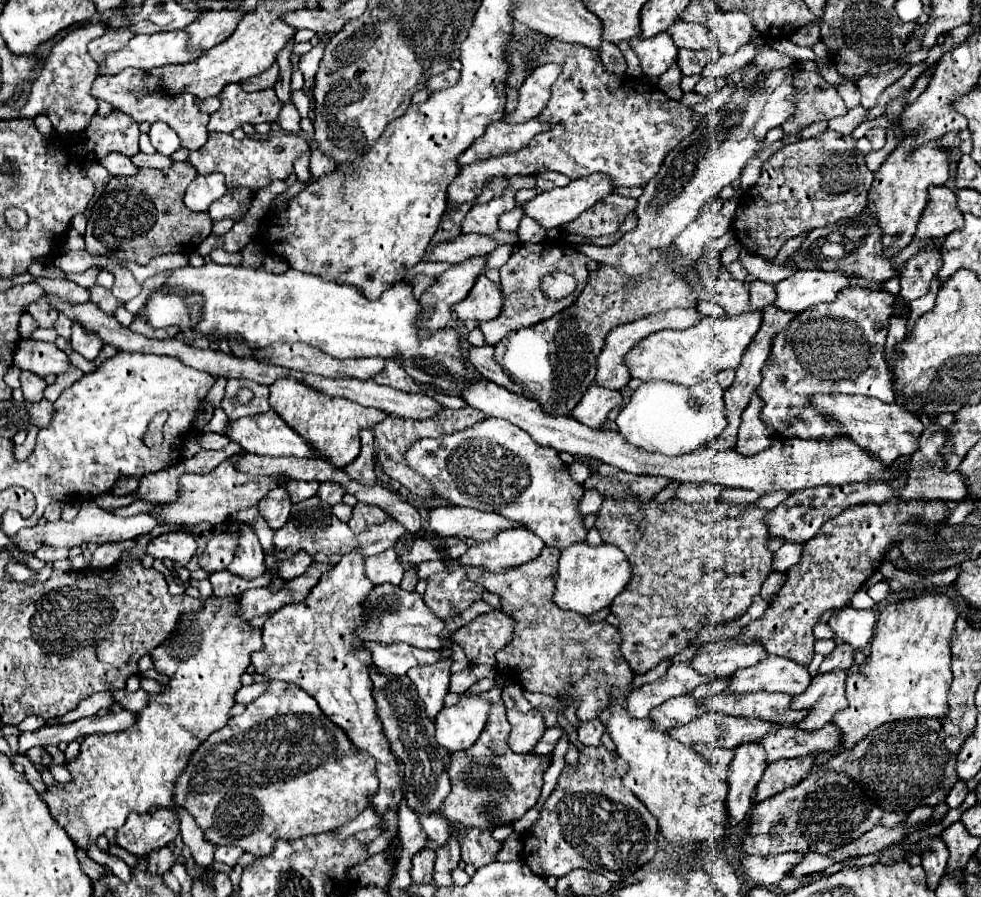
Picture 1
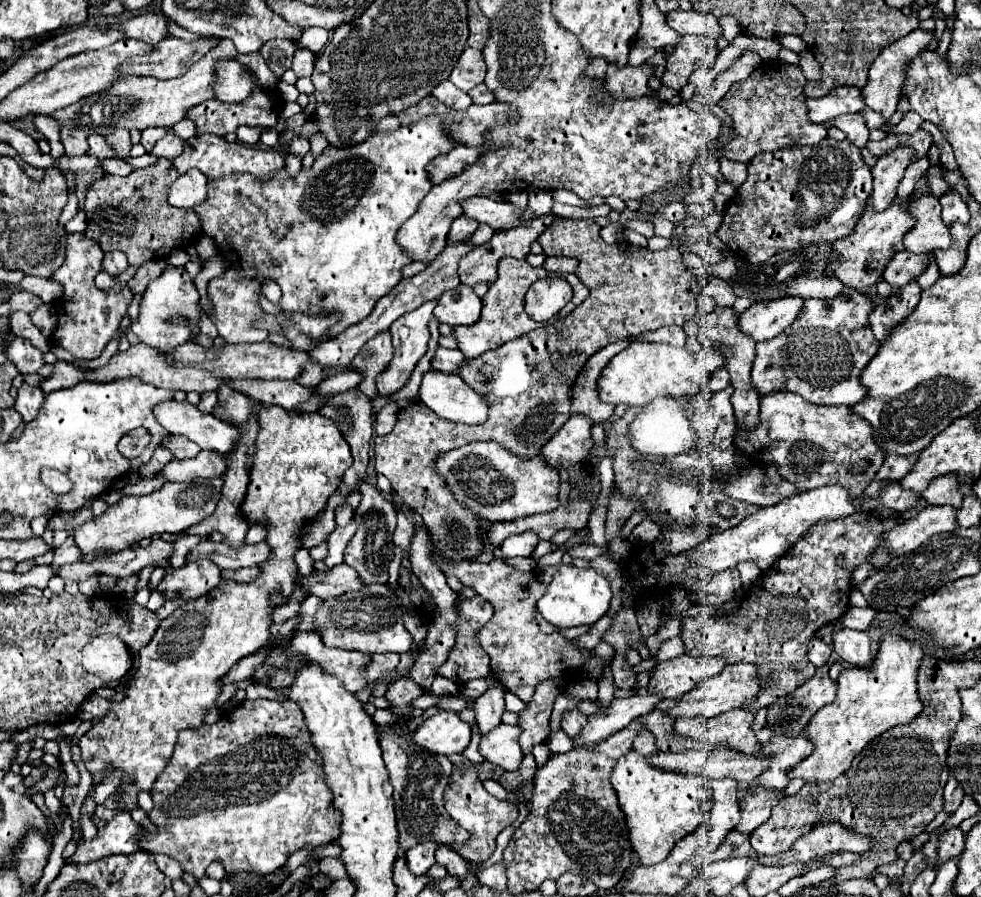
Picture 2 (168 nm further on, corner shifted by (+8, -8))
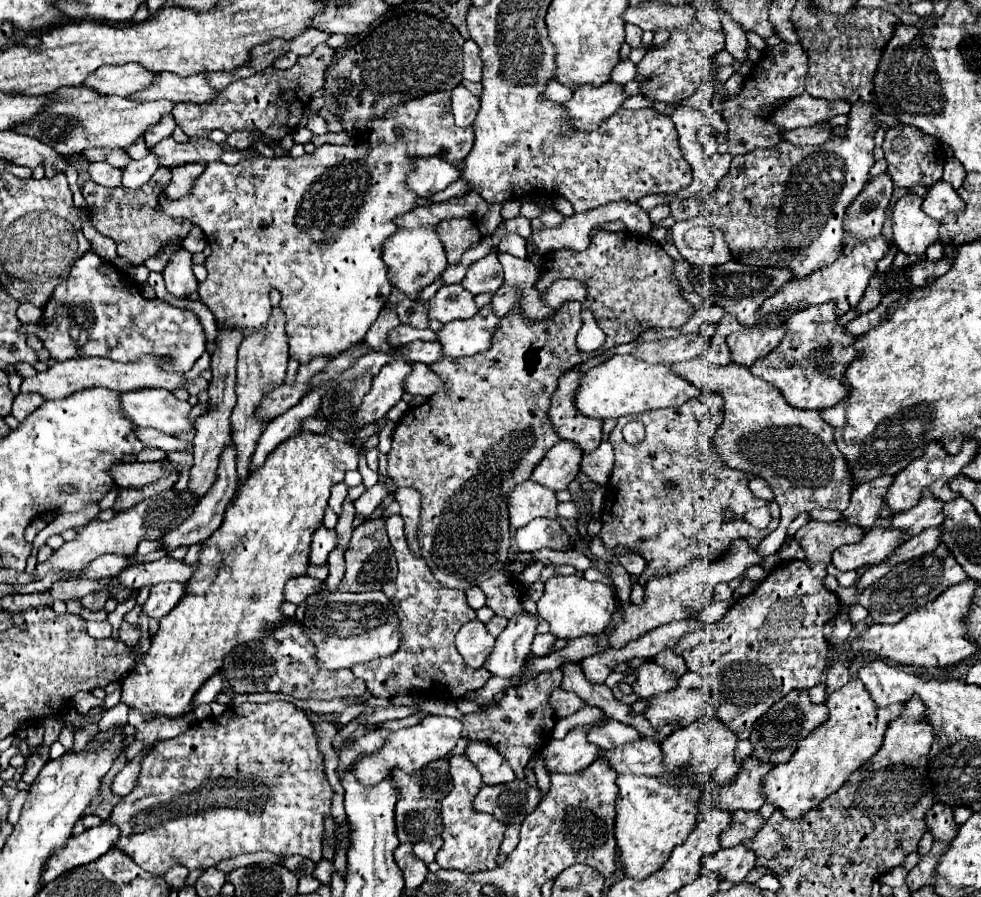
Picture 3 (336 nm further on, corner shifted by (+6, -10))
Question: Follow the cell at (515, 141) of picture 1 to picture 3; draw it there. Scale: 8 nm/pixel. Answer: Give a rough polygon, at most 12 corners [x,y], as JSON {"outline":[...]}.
{"outline":[[418,158],[408,186],[420,198],[442,192],[460,178],[452,162]]}

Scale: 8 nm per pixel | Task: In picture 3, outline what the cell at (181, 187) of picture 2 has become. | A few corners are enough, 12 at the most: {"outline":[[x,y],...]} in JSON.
{"outline":[[184,164],[172,170],[164,194],[186,196],[206,164]]}

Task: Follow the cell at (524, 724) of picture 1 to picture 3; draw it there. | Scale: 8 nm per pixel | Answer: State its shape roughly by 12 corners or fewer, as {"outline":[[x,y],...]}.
{"outline":[[476,740],[466,756],[484,784],[506,784],[516,776],[488,740]]}

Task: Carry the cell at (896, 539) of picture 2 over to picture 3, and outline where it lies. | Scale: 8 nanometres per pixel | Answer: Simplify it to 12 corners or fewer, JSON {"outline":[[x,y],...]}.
{"outline":[[898,528],[866,532],[864,540],[840,546],[832,564],[840,572],[886,562],[902,546]]}

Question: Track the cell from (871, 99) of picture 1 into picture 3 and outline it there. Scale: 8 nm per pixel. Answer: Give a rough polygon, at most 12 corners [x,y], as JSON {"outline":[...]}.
{"outline":[[806,92],[772,114],[784,130],[848,114],[850,102],[812,98]]}

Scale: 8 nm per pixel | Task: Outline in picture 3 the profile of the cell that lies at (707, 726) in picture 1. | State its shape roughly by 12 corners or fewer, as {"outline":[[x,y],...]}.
{"outline":[[610,720],[588,734],[604,750],[642,738],[626,724]]}

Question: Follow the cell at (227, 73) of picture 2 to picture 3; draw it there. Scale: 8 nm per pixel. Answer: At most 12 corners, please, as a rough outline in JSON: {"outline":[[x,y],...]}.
{"outline":[[204,74],[156,76],[136,100],[204,104],[218,98]]}

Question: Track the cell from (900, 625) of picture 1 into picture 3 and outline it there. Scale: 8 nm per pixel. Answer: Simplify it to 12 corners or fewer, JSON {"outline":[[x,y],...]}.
{"outline":[[860,680],[764,778],[792,820],[880,750],[904,702],[876,706]]}

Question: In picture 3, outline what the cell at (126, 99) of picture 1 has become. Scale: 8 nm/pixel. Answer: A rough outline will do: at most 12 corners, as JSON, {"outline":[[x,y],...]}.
{"outline":[[150,152],[124,168],[122,184],[140,188],[160,168],[160,156]]}

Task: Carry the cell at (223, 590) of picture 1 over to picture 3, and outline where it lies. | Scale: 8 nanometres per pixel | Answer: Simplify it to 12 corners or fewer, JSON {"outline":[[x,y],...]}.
{"outline":[[324,526],[314,532],[312,566],[324,566],[338,536]]}

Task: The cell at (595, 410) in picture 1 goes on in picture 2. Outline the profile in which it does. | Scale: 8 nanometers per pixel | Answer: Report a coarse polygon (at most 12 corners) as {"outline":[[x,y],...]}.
{"outline":[[586,416],[570,420],[540,450],[558,470],[592,450]]}

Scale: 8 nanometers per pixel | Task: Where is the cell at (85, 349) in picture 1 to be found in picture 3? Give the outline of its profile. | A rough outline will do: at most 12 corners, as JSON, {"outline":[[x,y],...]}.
{"outline":[[92,250],[54,288],[38,334],[54,360],[146,354],[188,372],[194,312],[144,298]]}

